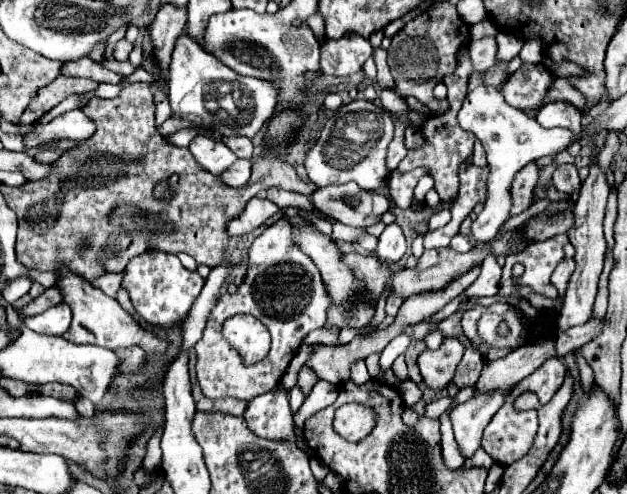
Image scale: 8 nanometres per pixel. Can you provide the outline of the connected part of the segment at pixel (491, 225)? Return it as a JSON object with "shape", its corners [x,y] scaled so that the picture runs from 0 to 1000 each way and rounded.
{"shape":[[[764,172],[758,184],[751,184],[742,204],[738,217],[729,229],[729,245],[735,253],[735,261],[751,265],[774,298],[777,310],[777,330],[780,330],[780,358],[777,358],[777,403],[774,403],[774,419],[770,427],[761,435],[761,443],[751,451],[748,472],[729,472],[719,484],[719,504],[729,512],[742,512],[751,508],[758,500],[758,492],[774,492],[786,488],[796,468],[802,464],[802,455],[812,447],[815,439],[815,374],[818,362],[825,354],[825,346],[831,346],[841,330],[860,322],[860,318],[872,318],[872,314],[888,314],[895,306],[904,306],[907,294],[914,285],[927,285],[927,277],[933,273],[930,265],[923,273],[914,273],[914,265],[907,261],[866,261],[856,241],[837,233],[834,225],[815,217],[805,209],[802,192],[789,180],[789,176],[774,176]]]}

